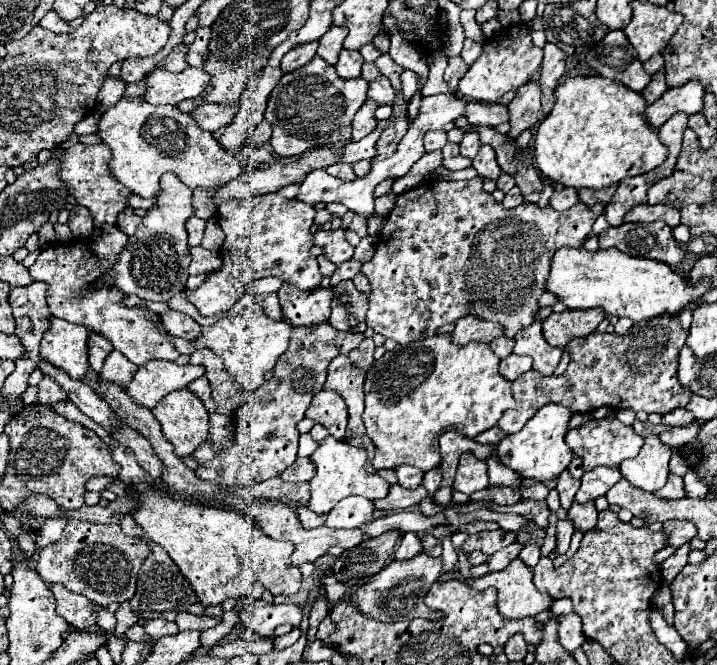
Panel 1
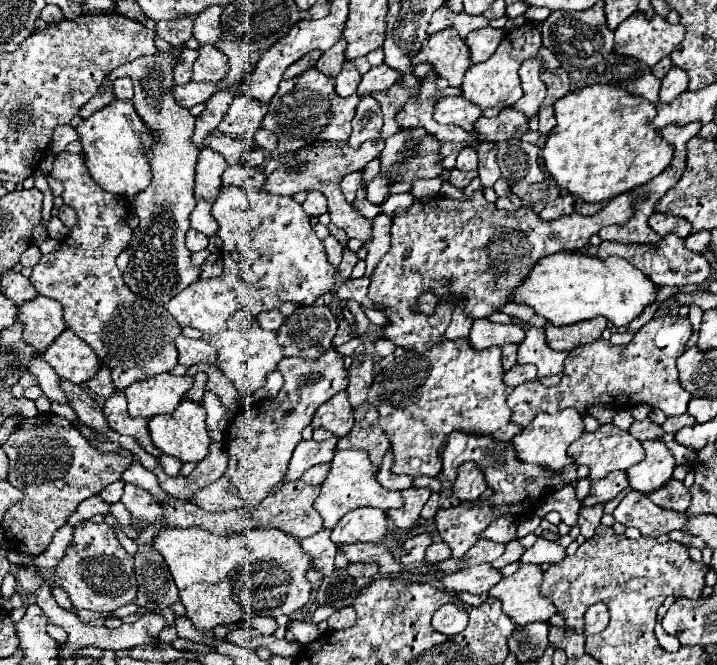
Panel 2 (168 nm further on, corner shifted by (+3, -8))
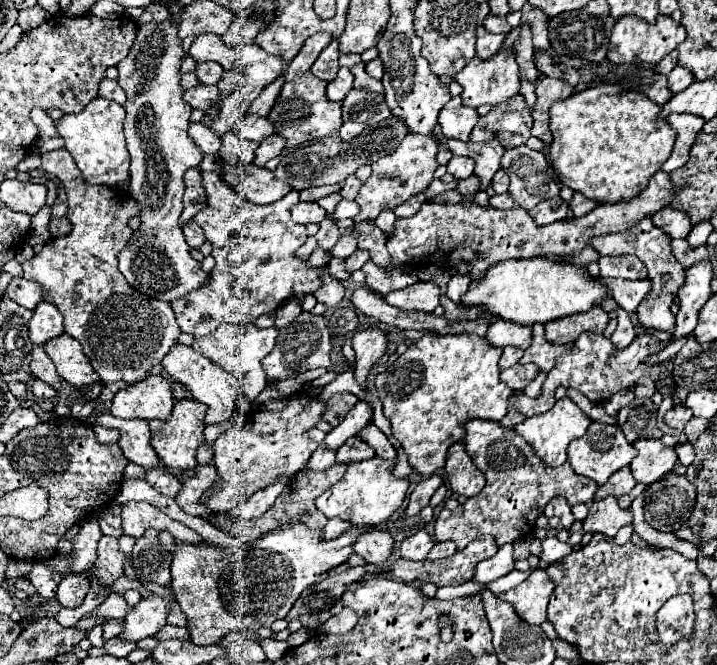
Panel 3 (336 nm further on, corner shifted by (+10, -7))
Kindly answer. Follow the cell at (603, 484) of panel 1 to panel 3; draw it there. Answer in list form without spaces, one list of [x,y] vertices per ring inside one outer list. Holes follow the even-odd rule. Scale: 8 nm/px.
[[[626,466],[626,468],[622,468],[622,470],[614,472],[614,474],[608,478],[606,484],[598,486],[598,490],[596,490],[596,494],[594,494],[594,500],[602,500],[602,498],[606,498],[606,496],[616,496],[616,498],[618,498],[618,496],[630,492],[630,490],[634,488],[634,484],[636,484],[636,480],[632,478],[630,468]]]

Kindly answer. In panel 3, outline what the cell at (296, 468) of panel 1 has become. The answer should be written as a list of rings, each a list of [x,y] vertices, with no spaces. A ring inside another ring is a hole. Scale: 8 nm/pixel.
[[[320,446],[312,456],[310,456],[310,462],[306,464],[308,470],[314,470],[314,472],[322,472],[326,468],[330,468],[332,464],[336,464],[336,452],[328,450],[326,446]]]

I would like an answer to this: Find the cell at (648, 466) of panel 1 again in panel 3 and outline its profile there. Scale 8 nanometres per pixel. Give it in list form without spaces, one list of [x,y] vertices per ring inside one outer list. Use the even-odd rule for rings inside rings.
[[[642,438],[634,442],[634,448],[638,450],[638,456],[632,460],[630,470],[634,480],[646,486],[660,480],[678,462],[676,450],[670,446],[664,446],[660,440]]]

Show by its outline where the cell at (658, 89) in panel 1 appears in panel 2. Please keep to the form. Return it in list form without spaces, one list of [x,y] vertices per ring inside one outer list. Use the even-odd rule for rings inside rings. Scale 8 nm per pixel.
[[[673,67],[661,81],[661,99],[659,99],[659,103],[669,103],[677,95],[685,93],[687,91],[687,83],[689,83],[687,73],[681,67]]]

